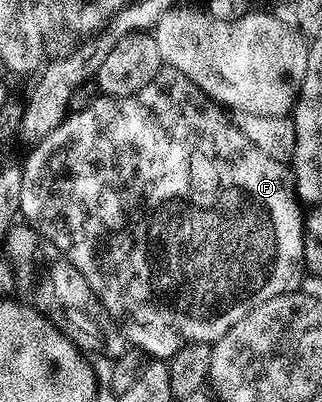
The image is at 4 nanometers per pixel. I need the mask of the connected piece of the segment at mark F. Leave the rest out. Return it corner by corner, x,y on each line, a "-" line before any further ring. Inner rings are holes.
164,67
160,69
158,75
149,84
141,87
141,91
137,91
128,97
104,97
97,95
91,100
89,107
85,107
76,113
68,112
66,119
62,123
57,127
53,127
53,131
49,131
49,135
45,135
45,139
34,142
30,149
31,154
21,162
23,178
21,179
19,213
22,220
30,225
31,228
37,230
46,241
53,243
53,247
57,247
57,251
61,251
61,255
65,255
65,259
69,259
69,263
73,263
73,267
77,267
77,271
81,271
81,275
85,275
85,283
89,283
89,287
102,303
104,311
118,325
120,333
134,348
142,351
148,358
163,357
163,359
170,359
184,345
195,342
213,343
217,339
221,339
221,335
225,335
225,331
229,331
229,327
233,327
233,323
237,323
246,313
253,311
253,307
257,307
257,303
265,303
265,299
273,299
277,295
294,293
302,286
305,280
305,266
303,263
305,213
304,210
299,210
301,202
295,192
295,178
290,168
282,161
269,159
269,155
265,155
265,151
257,151
257,147
253,147
253,143
249,143
249,139
245,139
245,135
236,127
234,120
229,116
228,110
220,104
216,104
206,94
202,93
181,71

